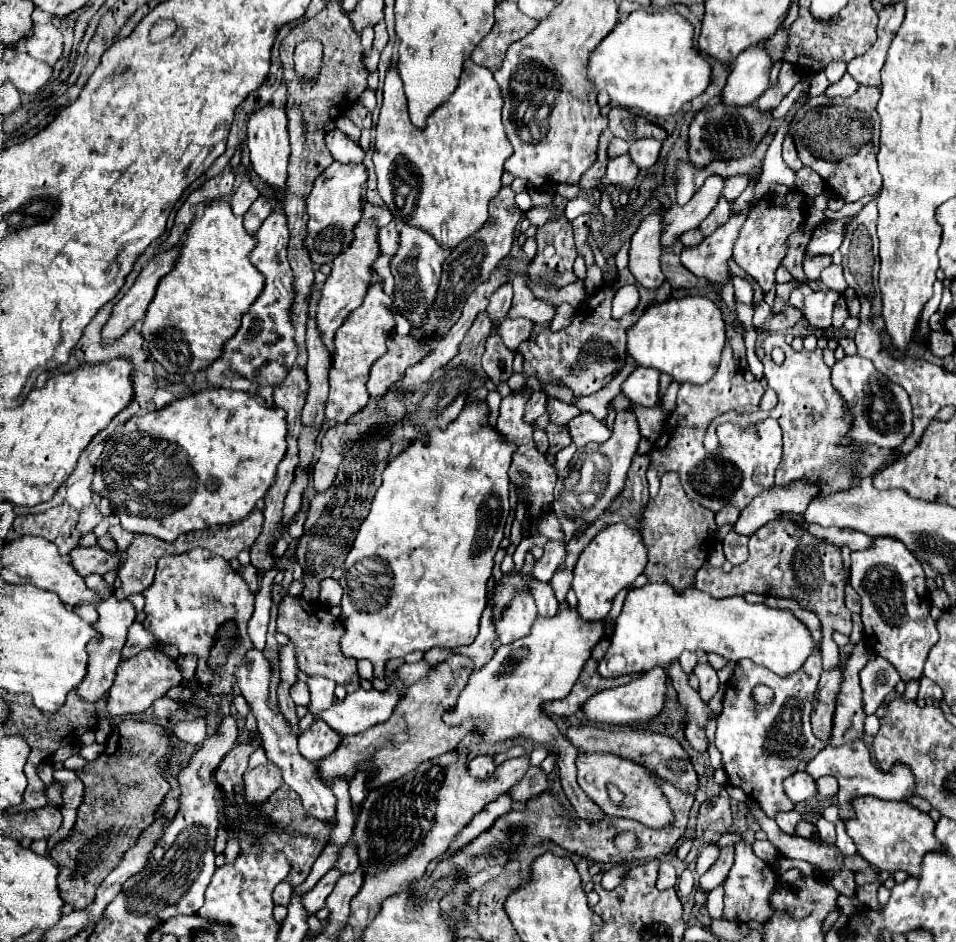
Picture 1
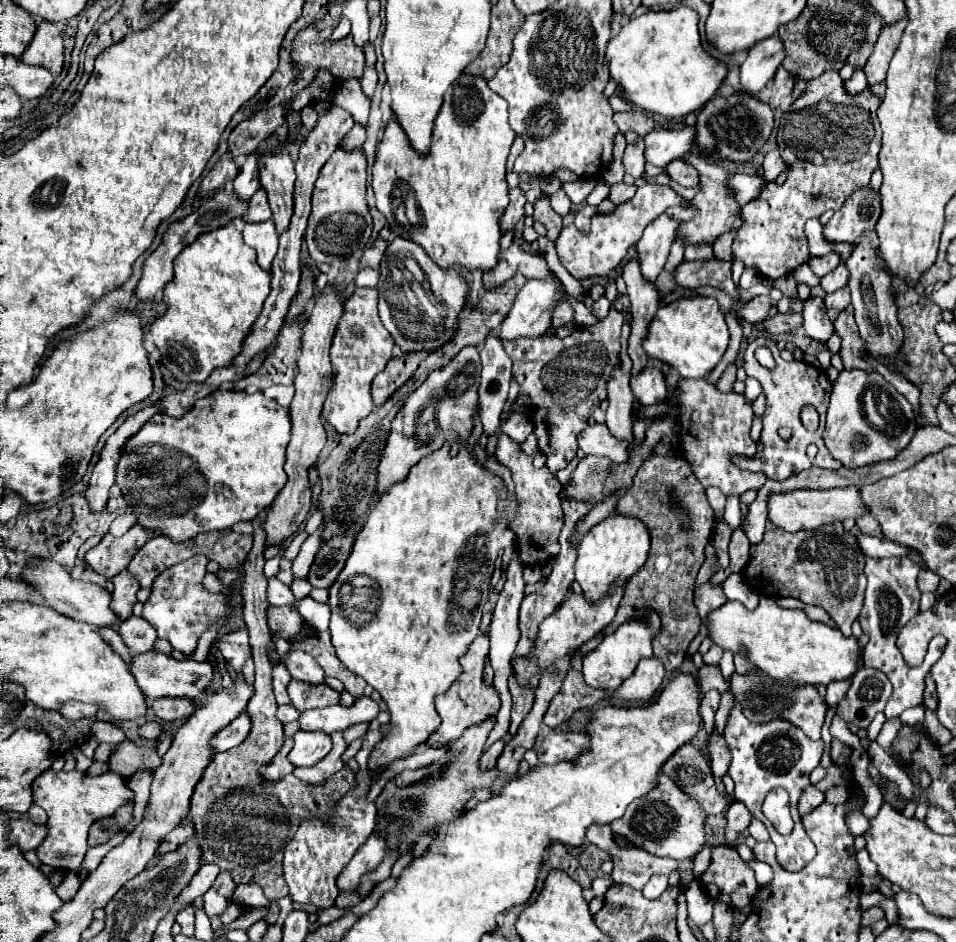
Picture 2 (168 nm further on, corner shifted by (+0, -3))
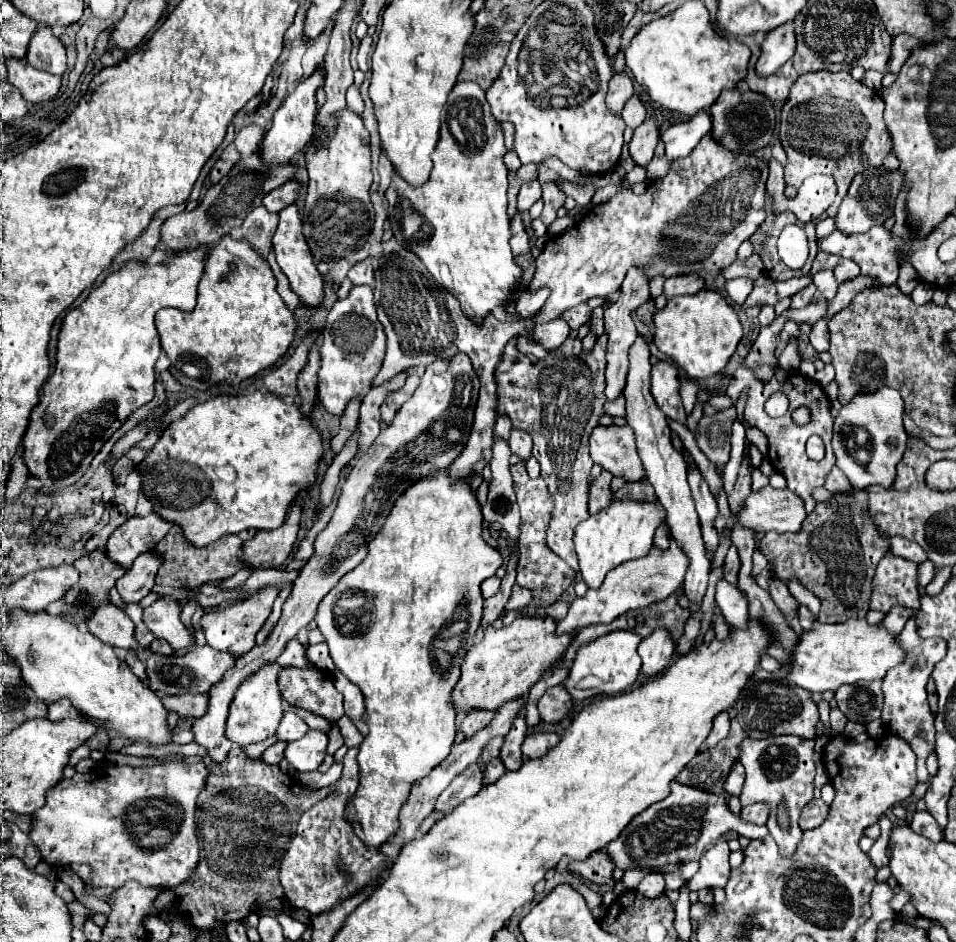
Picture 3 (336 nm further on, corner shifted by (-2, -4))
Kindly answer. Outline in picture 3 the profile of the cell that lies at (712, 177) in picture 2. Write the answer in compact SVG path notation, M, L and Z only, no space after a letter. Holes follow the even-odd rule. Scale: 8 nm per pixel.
M707 133L693 149L693 153L689 157L673 161L667 177L655 179L651 187L647 187L645 195L635 195L633 191L623 189L617 195L613 195L607 203L587 211L579 223L551 237L545 243L541 255L535 259L537 269L533 281L529 283L529 285L549 285L551 289L547 303L537 315L537 323L547 323L559 317L563 311L595 295L603 295L603 297L611 295L621 287L631 267L645 269L649 277L663 275L665 279L675 275L699 273L699 271L719 275L725 267L729 267L737 259L739 245L747 241L765 221L767 175L769 175L769 165L763 157L757 157L755 153L729 151L721 147L717 141L713 141L711 133ZM667 225L671 225L669 239L663 233Z

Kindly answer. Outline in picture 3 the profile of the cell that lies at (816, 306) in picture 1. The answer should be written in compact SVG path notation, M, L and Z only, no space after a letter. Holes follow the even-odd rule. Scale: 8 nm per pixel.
M825 319L813 323L813 327L811 327L811 335L809 335L809 341L811 341L811 345L815 347L817 353L829 351L829 329L827 329L827 321L825 321Z

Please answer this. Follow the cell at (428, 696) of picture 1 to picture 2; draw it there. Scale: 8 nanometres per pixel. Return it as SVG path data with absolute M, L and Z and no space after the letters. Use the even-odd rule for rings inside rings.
M477 636L467 654L463 654L459 658L459 664L463 668L461 676L451 684L451 688L445 692L445 694L439 694L435 698L435 708L441 716L441 726L437 728L437 732L423 744L427 748L443 748L447 746L451 740L457 740L463 736L463 732L469 728L469 726L475 726L475 724L481 724L483 720L487 720L489 716L495 716L501 702L499 702L499 694L495 692L495 688L489 688L489 686L483 686L481 682L481 674L483 674L483 660L489 652L489 644L487 644L487 636Z

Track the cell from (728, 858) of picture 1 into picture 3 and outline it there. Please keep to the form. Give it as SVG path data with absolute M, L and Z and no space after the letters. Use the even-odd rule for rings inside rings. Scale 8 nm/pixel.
M755 803L755 805L747 805L741 811L741 819L745 821L757 821L757 825L765 825L769 817L769 807L767 803Z

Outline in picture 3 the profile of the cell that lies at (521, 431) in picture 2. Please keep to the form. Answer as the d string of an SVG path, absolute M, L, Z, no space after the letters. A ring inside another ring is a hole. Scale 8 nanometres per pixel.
M513 429L511 439L509 439L509 447L511 447L511 453L517 455L521 461L527 461L531 457L531 437L525 431Z

